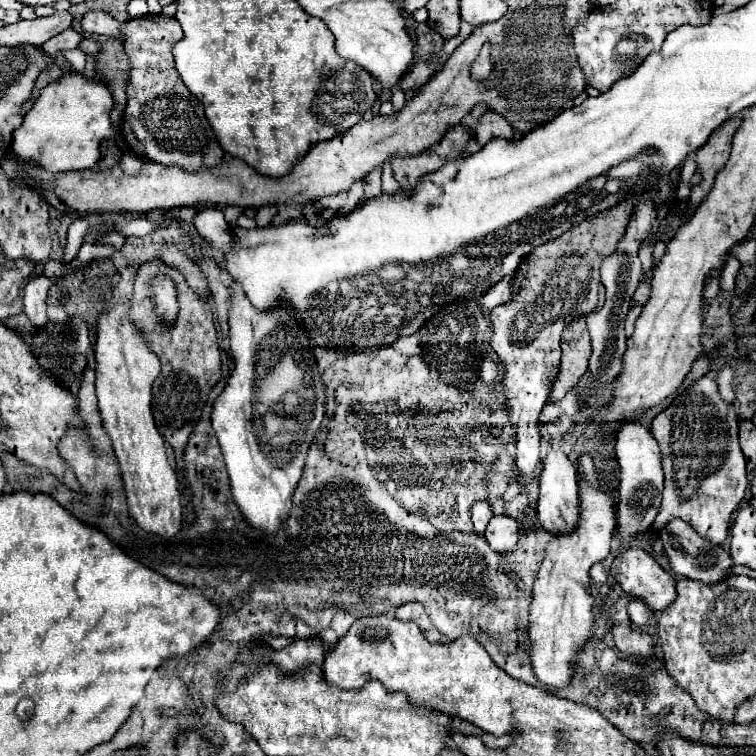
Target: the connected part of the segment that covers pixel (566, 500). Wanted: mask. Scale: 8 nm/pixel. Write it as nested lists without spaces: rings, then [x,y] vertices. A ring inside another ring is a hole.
[[[559,449],[549,451],[539,477],[539,487],[541,487],[537,501],[539,523],[553,535],[571,533],[571,529],[577,525],[579,519],[579,479],[575,465],[569,461],[569,457],[563,451]]]

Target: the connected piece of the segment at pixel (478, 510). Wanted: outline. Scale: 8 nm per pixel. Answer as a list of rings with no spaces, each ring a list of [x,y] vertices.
[[[477,501],[471,507],[471,519],[473,519],[473,525],[475,525],[477,535],[483,535],[485,533],[485,527],[487,527],[487,523],[489,523],[491,517],[493,517],[493,513],[491,513],[491,507],[489,507],[487,501]]]

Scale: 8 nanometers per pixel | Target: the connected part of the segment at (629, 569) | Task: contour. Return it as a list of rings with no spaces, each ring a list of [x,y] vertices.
[[[629,547],[617,555],[611,571],[625,593],[645,599],[653,611],[661,611],[675,601],[675,579],[643,549]]]

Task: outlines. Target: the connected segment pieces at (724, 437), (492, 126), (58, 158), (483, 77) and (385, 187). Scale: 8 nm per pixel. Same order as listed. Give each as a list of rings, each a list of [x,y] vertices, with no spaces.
[[[715,363],[653,419],[651,433],[661,447],[661,465],[665,471],[663,505],[653,531],[665,527],[673,517],[681,517],[711,543],[721,545],[727,539],[731,515],[747,491],[747,465],[739,447],[737,425],[735,405],[725,401],[717,391]]]
[[[487,111],[475,127],[475,139],[477,143],[483,147],[487,145],[491,139],[495,137],[503,137],[503,139],[515,139],[515,131],[511,129],[511,125],[507,125],[507,121],[503,117],[499,117],[493,111]]]
[[[65,73],[59,81],[41,89],[33,109],[25,115],[21,127],[13,131],[11,153],[51,173],[91,169],[99,161],[99,141],[115,139],[109,119],[111,107],[113,97],[103,83],[89,81],[79,73]]]
[[[483,45],[481,53],[479,53],[479,59],[477,59],[477,65],[471,67],[471,75],[475,77],[475,81],[487,81],[487,77],[491,75],[489,51],[491,51],[491,45]]]
[[[389,162],[384,163],[382,166],[382,190],[386,193],[395,193],[399,189],[399,184],[397,183],[391,164]]]

